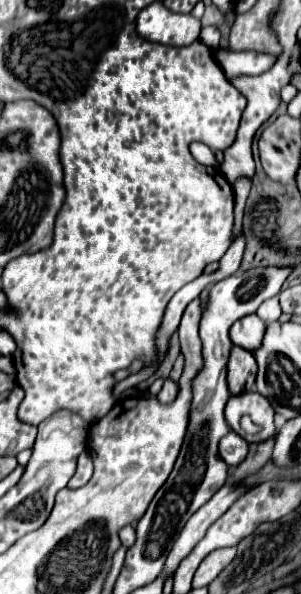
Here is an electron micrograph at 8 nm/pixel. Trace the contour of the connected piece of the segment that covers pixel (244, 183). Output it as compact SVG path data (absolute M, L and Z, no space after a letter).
M237 180L237 184L233 186L235 192L235 222L233 222L233 238L237 238L241 234L241 218L243 218L243 208L245 208L245 200L249 196L249 188L251 188L251 180Z

